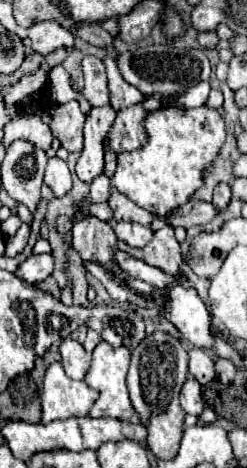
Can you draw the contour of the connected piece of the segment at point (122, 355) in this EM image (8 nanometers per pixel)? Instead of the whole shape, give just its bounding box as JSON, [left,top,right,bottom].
[86,341,136,421]

